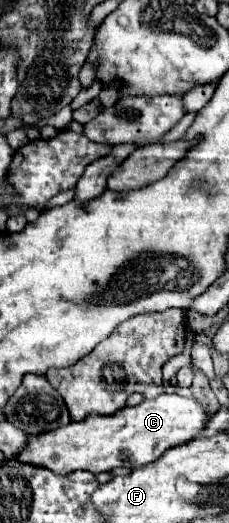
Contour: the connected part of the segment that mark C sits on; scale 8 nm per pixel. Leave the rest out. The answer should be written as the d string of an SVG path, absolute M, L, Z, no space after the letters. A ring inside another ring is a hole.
M160 394L154 400L142 400L138 406L122 408L110 416L88 414L82 422L70 422L58 430L28 436L26 446L16 458L22 464L42 466L62 476L74 470L100 474L118 466L138 468L154 462L168 448L188 442L206 426L206 418L208 412L200 402L176 394Z

